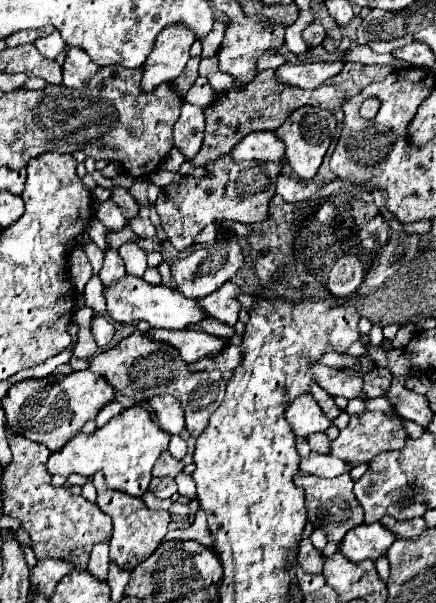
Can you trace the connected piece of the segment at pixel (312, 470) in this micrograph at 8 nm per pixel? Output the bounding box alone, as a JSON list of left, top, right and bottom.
[300,452,352,478]

